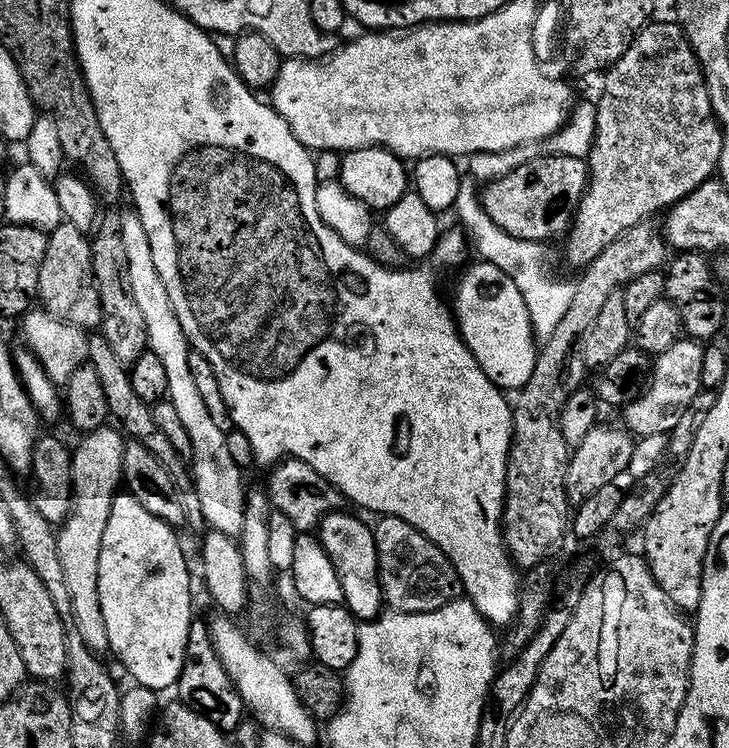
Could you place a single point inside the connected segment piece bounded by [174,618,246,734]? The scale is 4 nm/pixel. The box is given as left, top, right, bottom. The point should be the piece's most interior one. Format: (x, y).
(204, 686)

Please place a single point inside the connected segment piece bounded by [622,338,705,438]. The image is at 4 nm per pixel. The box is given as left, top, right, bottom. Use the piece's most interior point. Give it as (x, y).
(674, 381)

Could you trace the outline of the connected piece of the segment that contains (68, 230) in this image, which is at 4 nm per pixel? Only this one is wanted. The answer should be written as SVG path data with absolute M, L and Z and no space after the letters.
M61 222L48 232L46 255L42 257L42 270L38 270L39 303L54 318L70 322L85 330L100 323L100 299L96 297L96 279L92 276L92 241L78 226Z

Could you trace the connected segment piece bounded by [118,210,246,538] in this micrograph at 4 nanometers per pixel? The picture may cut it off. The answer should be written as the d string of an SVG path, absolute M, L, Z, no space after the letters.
M135 210L127 211L118 219L118 227L122 247L126 249L130 290L134 294L134 302L138 302L138 310L142 310L142 318L146 318L148 348L158 354L166 369L166 398L179 415L182 427L190 434L190 475L198 494L198 502L202 506L204 523L211 531L239 537L246 493L246 483L240 477L243 476L242 470L234 462L234 457L226 446L228 433L218 430L218 425L210 418L210 410L206 410L206 402L202 402L198 385L194 383L194 374L190 374L190 345L182 330L182 322L178 322L178 314L174 314L174 306L170 306L170 294L166 294L166 286L162 286L162 278L158 278L154 254L150 254L150 238L146 238L146 226L142 226L140 215Z

